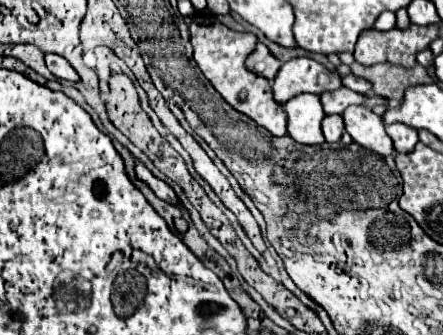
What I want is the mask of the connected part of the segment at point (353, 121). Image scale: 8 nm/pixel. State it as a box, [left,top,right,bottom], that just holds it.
[342,107,394,157]

